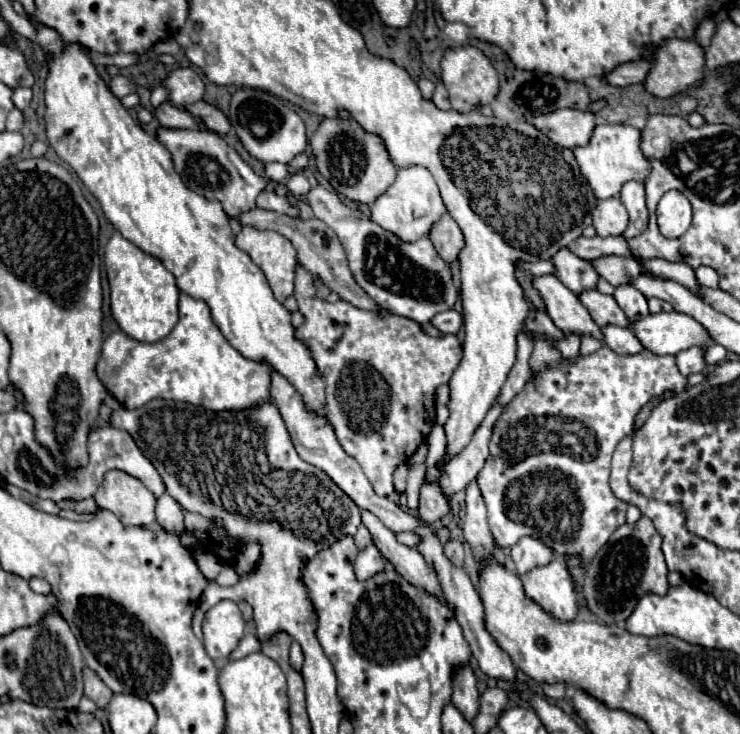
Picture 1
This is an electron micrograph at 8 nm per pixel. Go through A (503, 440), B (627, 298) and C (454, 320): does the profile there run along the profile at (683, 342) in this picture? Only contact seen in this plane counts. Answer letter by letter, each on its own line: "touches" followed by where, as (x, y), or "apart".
A: touches (659, 354)
B: touches (640, 318)
C: apart

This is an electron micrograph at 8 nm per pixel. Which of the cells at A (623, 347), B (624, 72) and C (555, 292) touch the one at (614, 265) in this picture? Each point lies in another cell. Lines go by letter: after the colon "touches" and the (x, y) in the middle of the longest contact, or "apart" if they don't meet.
A: apart
B: apart
C: apart

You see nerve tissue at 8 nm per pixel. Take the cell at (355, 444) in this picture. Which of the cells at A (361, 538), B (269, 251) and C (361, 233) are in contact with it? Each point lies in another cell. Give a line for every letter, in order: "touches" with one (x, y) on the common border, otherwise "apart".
A: apart
B: touches (294, 278)
C: touches (406, 317)

